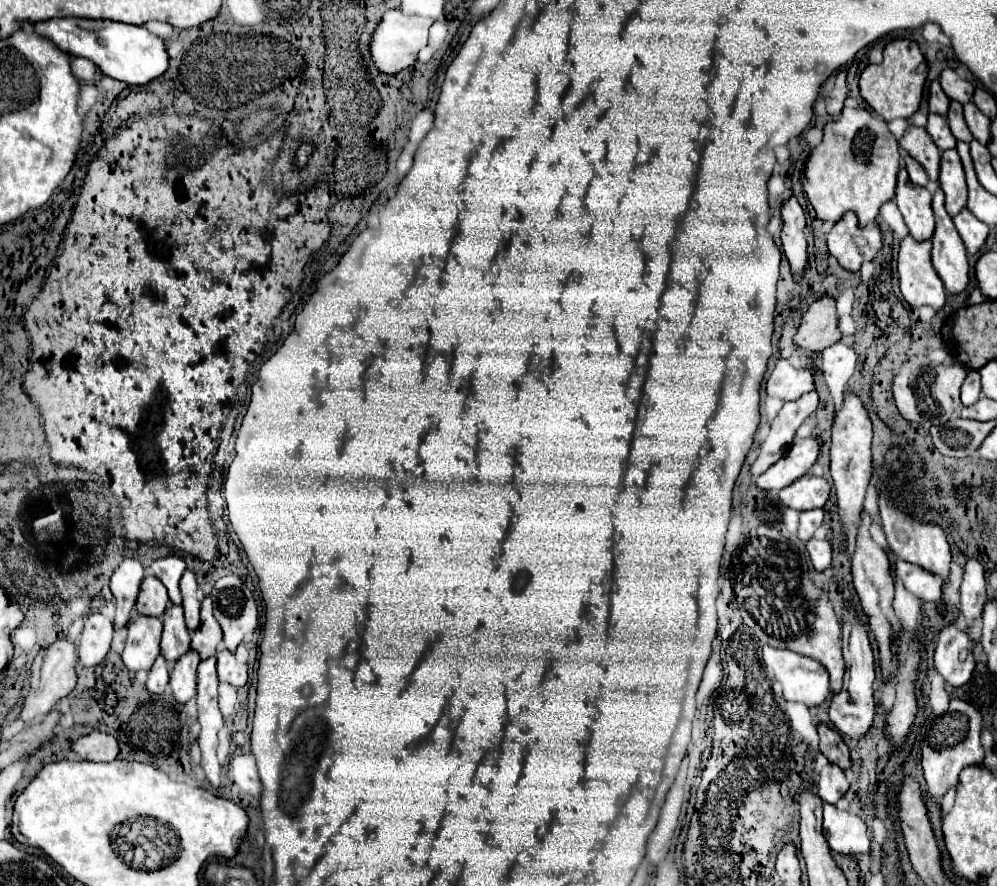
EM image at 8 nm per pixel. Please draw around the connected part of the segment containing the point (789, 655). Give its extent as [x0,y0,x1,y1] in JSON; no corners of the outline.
[762,646,832,706]

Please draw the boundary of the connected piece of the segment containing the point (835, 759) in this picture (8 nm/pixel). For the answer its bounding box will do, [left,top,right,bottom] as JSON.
[818,724,850,768]

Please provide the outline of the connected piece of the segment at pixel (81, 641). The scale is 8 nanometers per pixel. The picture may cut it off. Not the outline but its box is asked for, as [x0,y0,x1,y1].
[76,614,112,668]

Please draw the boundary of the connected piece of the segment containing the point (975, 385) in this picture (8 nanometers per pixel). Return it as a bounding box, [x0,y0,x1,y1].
[962,370,980,406]

